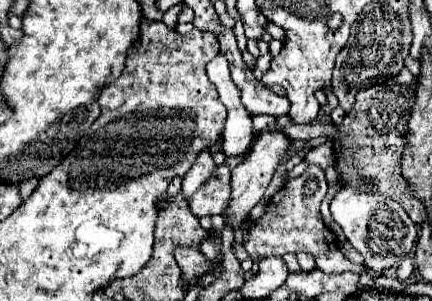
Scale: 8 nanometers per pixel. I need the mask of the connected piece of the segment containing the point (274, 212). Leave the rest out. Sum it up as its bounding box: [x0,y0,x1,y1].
[245,164,365,274]

